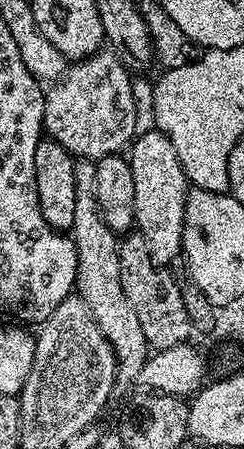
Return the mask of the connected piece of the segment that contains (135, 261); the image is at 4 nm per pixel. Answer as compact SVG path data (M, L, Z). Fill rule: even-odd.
M140 233L126 234L120 240L117 252L119 281L123 285L123 293L127 293L131 309L135 309L139 316L139 326L143 328L143 337L150 348L162 351L186 342L194 334L194 330L187 317L187 309L183 306L183 293L173 280L172 270L151 261L151 249L147 249L147 241Z

